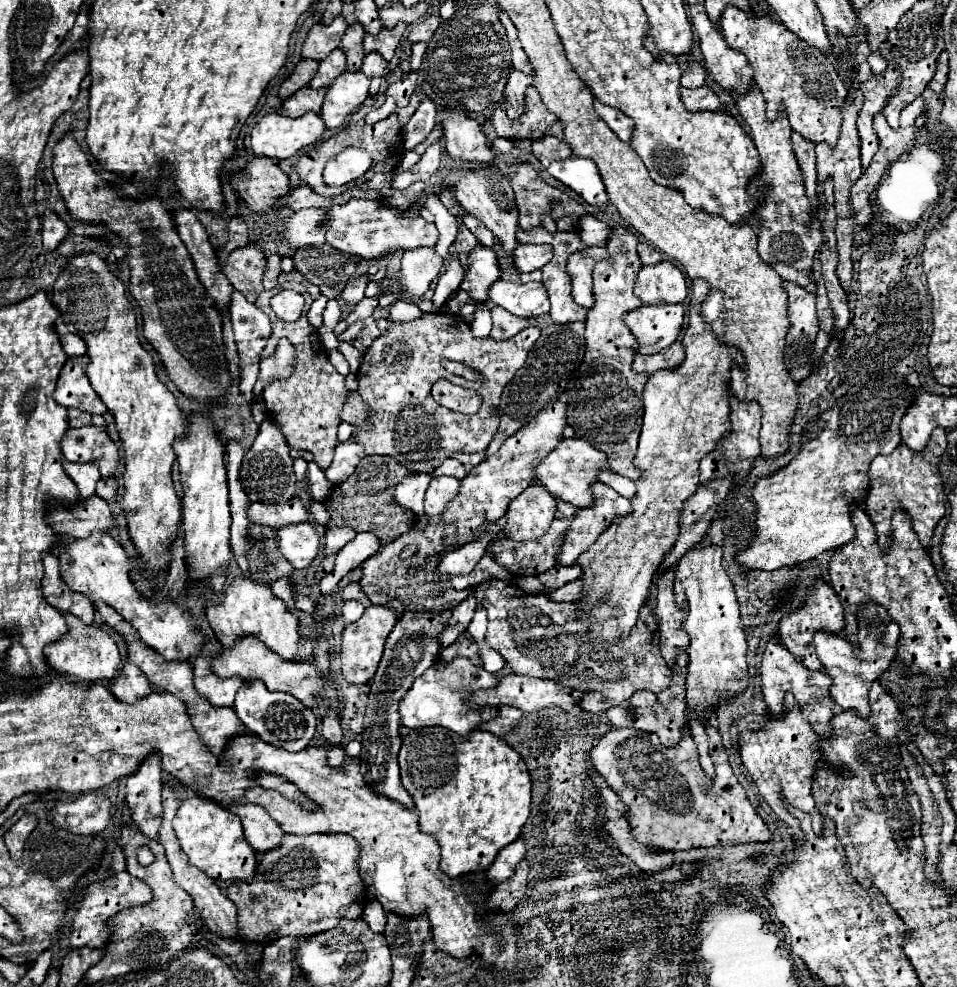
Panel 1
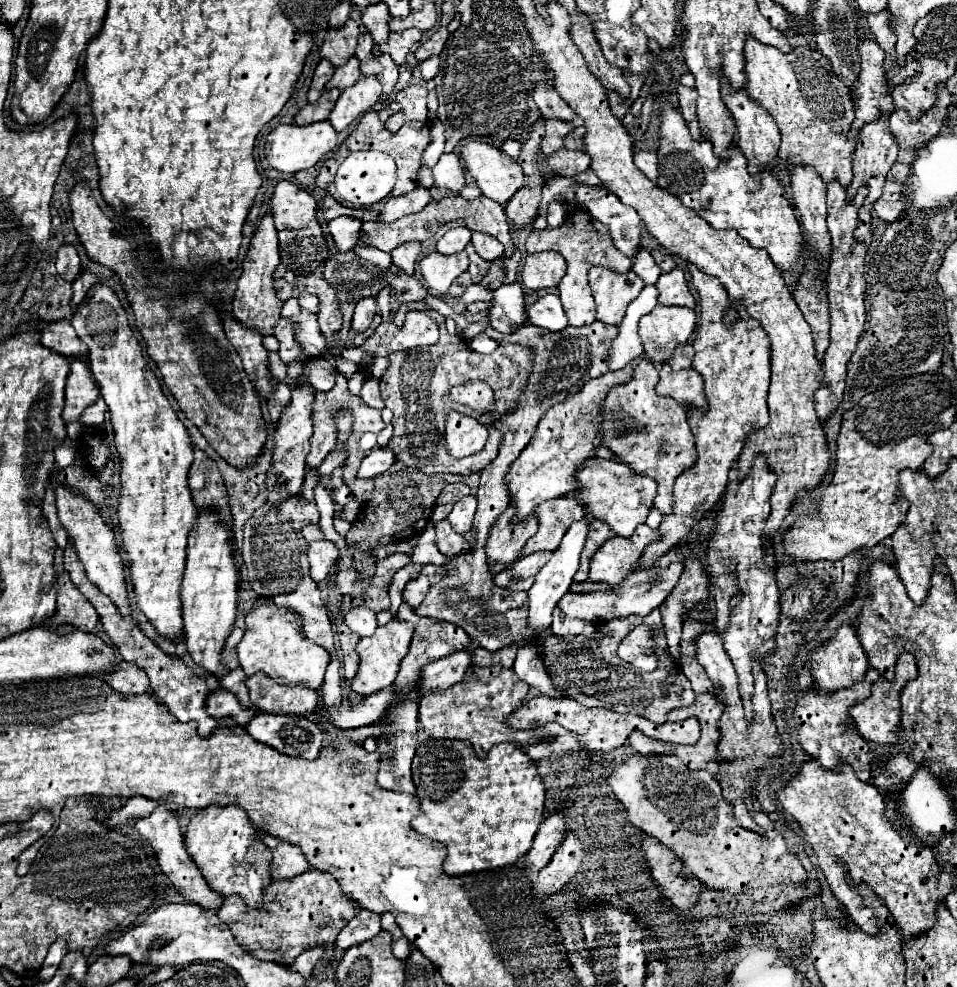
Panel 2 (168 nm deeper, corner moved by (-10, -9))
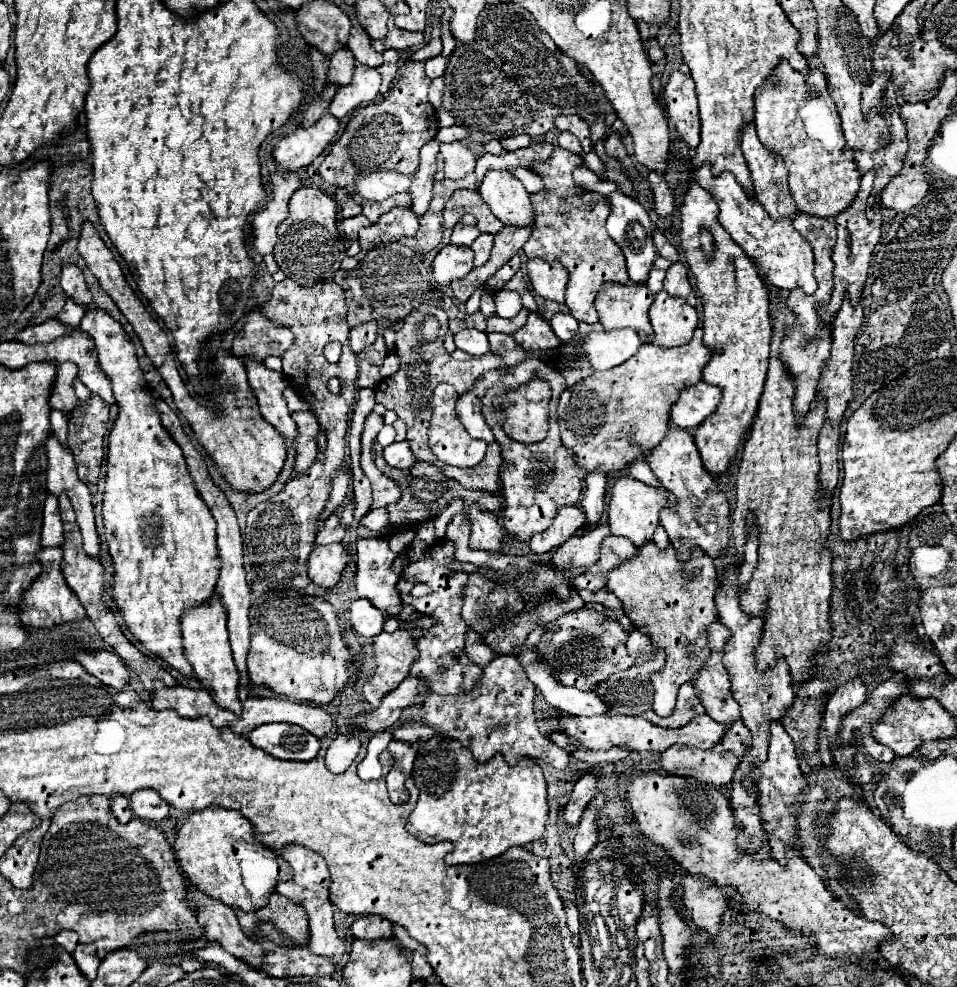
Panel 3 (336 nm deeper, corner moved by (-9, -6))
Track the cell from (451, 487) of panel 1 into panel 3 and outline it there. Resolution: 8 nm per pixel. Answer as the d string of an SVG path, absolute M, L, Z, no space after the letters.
M470 504L468 508L470 508L470 522L472 522L470 548L500 554L506 536L502 526L498 524L498 518L492 512L480 512L478 504Z

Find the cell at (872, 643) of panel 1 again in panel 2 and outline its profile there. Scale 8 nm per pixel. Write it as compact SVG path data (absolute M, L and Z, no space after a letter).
M901 651L899 657L897 657L893 681L887 681L885 677L877 677L877 681L873 681L873 685L871 685L869 697L849 709L849 715L857 723L857 729L859 729L859 733L861 733L863 739L875 741L875 743L895 743L897 741L897 723L899 723L899 709L901 709L899 695L901 695L903 685L907 681L915 679L915 675L917 675L915 657L911 653Z

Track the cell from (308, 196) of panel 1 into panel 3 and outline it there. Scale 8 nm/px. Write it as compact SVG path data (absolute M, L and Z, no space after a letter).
M348 196L348 202L342 202L340 204L340 214L342 218L350 218L350 216L358 216L362 210L362 206L358 202L354 202L350 196Z

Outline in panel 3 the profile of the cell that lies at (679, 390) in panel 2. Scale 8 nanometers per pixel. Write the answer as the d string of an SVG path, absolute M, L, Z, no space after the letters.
M700 382L694 388L686 388L686 392L682 392L678 398L678 404L674 404L670 420L680 428L698 428L710 414L716 412L720 398L722 390L706 382Z

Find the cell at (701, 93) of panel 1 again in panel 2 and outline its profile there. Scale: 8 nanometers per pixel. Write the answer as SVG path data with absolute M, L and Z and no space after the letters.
M679 85L679 87L677 87L677 93L679 93L679 109L681 109L681 113L683 113L683 119L685 119L687 125L689 125L691 137L693 137L693 139L703 139L703 133L701 133L699 121L697 121L697 113L695 113L693 89Z

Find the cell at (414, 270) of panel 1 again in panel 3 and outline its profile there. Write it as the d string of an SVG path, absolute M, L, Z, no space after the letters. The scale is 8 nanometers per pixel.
M454 244L444 246L432 262L436 282L448 284L454 278L464 278L474 268L472 260L474 252L470 246L454 246Z

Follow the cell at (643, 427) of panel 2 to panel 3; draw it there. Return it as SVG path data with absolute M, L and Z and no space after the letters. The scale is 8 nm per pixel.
M670 424L666 438L646 454L646 462L650 464L652 472L658 476L662 486L678 498L678 508L666 508L660 512L660 524L664 526L672 546L676 548L678 560L688 562L690 552L694 552L694 548L700 548L710 558L722 556L730 546L730 504L726 496L716 488L712 476L704 470L690 432L678 428L676 424Z

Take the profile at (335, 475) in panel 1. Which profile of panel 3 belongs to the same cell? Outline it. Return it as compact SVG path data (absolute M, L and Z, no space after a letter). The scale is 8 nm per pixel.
M406 440L386 446L384 448L384 460L390 466L396 466L396 468L412 468L418 462L416 456L410 450L410 444Z

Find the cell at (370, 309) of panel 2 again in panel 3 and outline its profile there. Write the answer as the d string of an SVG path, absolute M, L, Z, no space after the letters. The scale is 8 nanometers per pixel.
M368 322L350 330L350 348L354 354L360 354L374 342L376 342L376 322Z

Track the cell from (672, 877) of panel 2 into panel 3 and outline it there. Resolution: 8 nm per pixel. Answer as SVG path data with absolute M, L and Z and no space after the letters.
M686 874L682 876L684 896L682 902L692 916L692 922L706 930L710 936L716 936L722 926L722 916L728 910L728 900L732 898L730 888L716 888L708 880Z

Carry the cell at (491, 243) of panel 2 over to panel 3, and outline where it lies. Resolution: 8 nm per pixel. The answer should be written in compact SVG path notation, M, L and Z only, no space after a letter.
M480 234L478 240L474 240L474 244L470 246L476 254L474 258L474 266L484 266L490 258L490 250L492 250L492 242L494 242L494 236L492 234Z

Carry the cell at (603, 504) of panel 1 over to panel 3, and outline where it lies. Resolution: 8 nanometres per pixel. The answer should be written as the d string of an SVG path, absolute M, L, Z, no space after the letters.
M654 542L646 544L646 548L638 548L638 556L634 560L626 560L626 564L616 568L608 576L608 590L614 592L622 602L624 612L632 620L634 628L650 636L654 648L662 648L666 652L664 668L650 674L650 682L654 686L652 708L662 718L674 712L680 686L684 682L696 680L698 672L704 668L710 656L706 634L708 626L718 618L714 604L718 586L720 580L714 568L714 560L704 552L694 550L692 560L680 564L672 546L662 552Z

